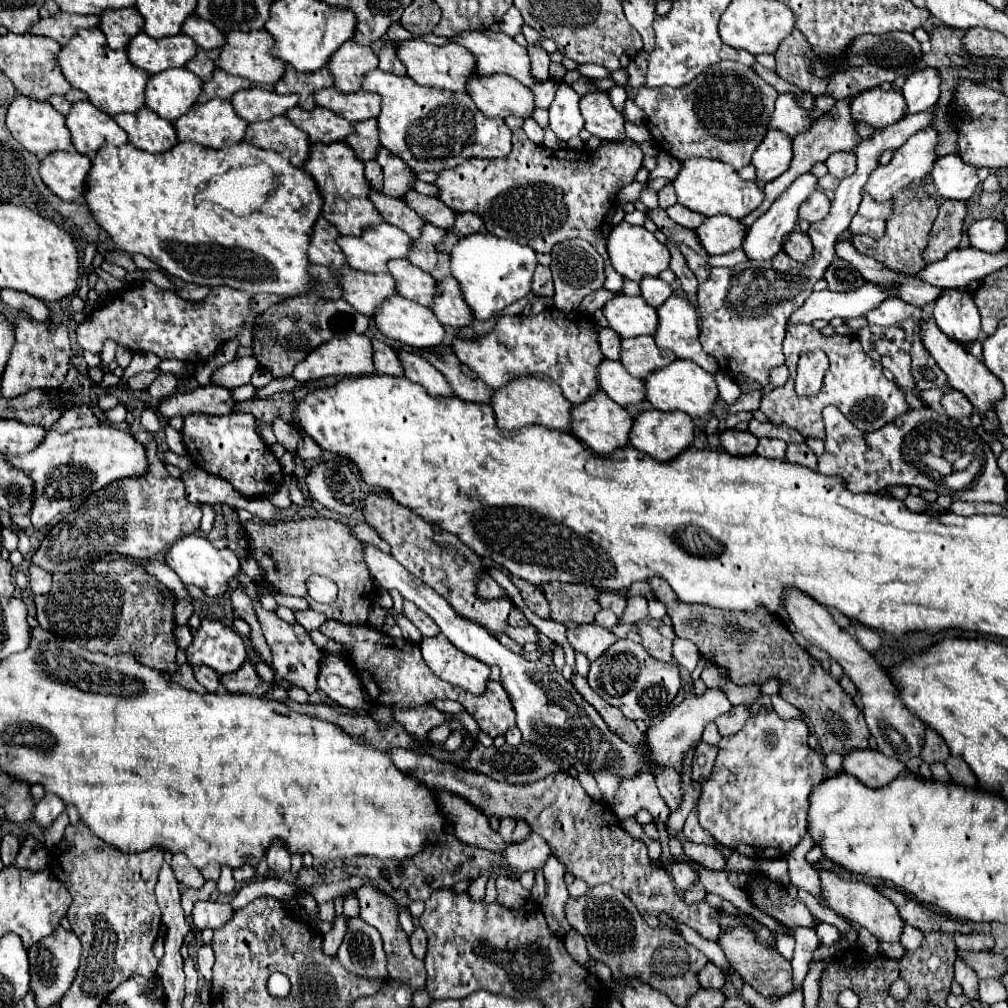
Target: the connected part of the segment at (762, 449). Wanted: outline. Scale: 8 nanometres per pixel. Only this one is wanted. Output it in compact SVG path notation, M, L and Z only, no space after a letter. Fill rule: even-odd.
M763 437L763 439L759 439L757 455L769 457L769 459L785 459L785 449L787 449L787 443L785 441Z

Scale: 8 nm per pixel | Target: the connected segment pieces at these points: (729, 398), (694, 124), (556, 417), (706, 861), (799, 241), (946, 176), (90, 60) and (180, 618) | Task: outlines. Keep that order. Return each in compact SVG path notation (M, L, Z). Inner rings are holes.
M721 371L715 373L715 381L717 381L717 385L719 385L719 397L721 397L727 405L733 405L733 403L739 399L741 389L735 387L735 383L729 379L729 375L723 375Z
M723 61L707 67L683 87L641 87L633 101L647 115L647 127L659 149L685 161L693 157L719 159L735 171L751 163L755 147L767 133L777 91L765 83L751 67ZM739 125L739 127L735 127Z
M527 375L517 377L509 385L495 391L491 399L491 407L495 411L497 425L505 431L513 431L525 425L543 425L547 429L559 429L559 431L571 431L571 409L573 403L563 397L559 391L559 385L553 379L539 377L539 375Z
M683 831L677 833L677 839L681 841L683 853L685 853L689 859L693 859L693 861L697 861L697 863L701 863L703 867L713 869L713 871L725 871L725 869L727 869L727 859L725 859L717 849L713 849L713 847L709 847L709 845L703 845L703 843L693 843L693 841L689 841Z
M793 231L793 233L787 237L787 241L785 241L785 245L783 245L783 251L785 251L791 259L795 259L795 261L799 261L799 263L807 263L807 261L811 259L811 255L813 255L813 243L811 243L811 239L809 239L807 233Z
M959 155L939 157L931 171L931 179L937 187L937 193L945 199L967 201L979 189L977 169L963 163L963 159L959 159Z
M79 29L73 39L61 49L59 53L59 65L63 69L63 75L67 77L67 81L75 87L81 89L83 93L87 93L89 101L105 111L107 115L119 115L119 113L135 113L145 105L145 87L147 87L147 79L151 75L147 75L147 71L141 71L139 67L135 67L129 59L125 51L113 51L107 47L105 35L99 29Z
M177 599L177 605L175 605L175 621L177 621L177 625L187 625L191 615L193 615L193 605L189 601L185 601L185 599Z

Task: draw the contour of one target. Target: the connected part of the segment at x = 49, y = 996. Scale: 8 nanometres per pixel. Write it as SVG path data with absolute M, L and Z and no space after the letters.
M61 925L45 939L35 943L29 949L29 963L31 963L31 991L35 993L35 999L39 1007L51 1007L61 1001L65 991L71 987L77 967L81 959L81 941L73 931L63 929Z

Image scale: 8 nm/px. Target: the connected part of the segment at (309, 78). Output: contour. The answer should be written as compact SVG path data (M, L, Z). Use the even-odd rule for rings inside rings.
M287 65L287 71L283 79L275 85L277 93L297 93L299 95L299 107L313 109L315 103L315 91L323 87L333 87L333 75L327 67L313 71L313 73L301 73L295 71L291 65Z

